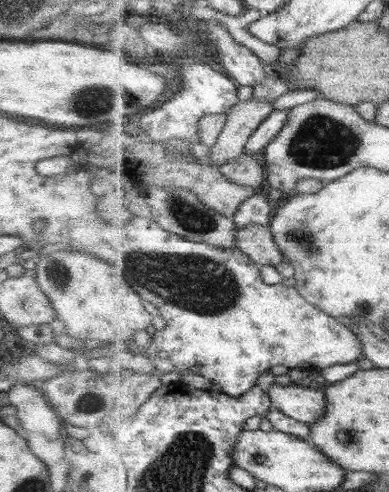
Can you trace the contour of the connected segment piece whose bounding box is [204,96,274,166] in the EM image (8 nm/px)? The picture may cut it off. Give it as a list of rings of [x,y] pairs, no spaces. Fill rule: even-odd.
[[[253,96],[245,102],[237,101],[237,104],[226,112],[225,128],[219,134],[219,140],[209,148],[210,154],[204,160],[218,166],[234,162],[246,152],[252,134],[273,111],[270,100],[256,100]]]

